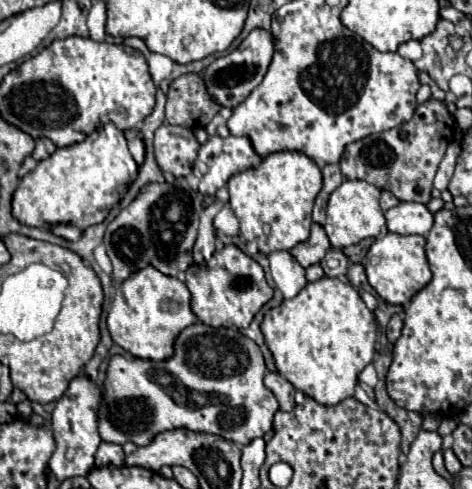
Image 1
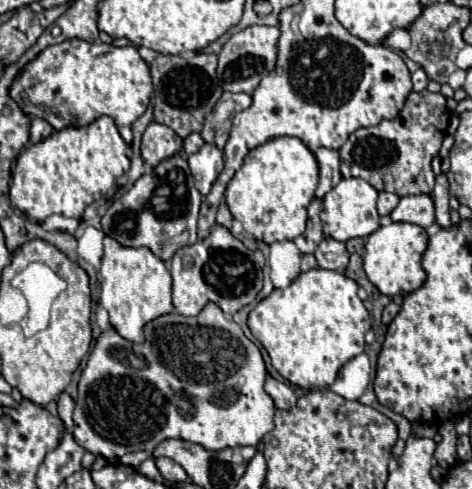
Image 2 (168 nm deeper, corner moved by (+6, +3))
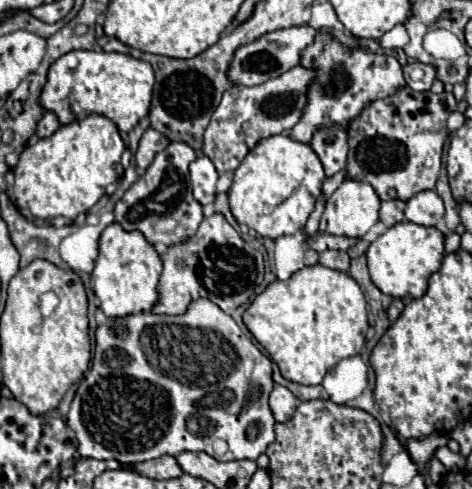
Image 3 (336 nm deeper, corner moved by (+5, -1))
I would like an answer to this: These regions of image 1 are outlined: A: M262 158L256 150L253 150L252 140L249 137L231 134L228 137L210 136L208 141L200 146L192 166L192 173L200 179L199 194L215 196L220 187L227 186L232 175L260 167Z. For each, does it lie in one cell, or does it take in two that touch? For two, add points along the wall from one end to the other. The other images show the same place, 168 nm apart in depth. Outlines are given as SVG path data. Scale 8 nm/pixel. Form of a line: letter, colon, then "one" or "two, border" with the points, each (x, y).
A: one

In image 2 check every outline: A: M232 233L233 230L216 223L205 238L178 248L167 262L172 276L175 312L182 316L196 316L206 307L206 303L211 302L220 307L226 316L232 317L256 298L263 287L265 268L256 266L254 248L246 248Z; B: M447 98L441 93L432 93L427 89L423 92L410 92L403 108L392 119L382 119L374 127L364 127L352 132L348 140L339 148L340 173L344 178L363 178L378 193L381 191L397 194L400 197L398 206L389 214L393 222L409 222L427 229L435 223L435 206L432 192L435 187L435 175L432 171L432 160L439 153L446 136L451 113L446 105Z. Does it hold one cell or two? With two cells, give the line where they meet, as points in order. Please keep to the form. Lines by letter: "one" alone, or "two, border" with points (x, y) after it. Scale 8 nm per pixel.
A: one
B: two, border (431, 194), (415, 193), (400, 197)

